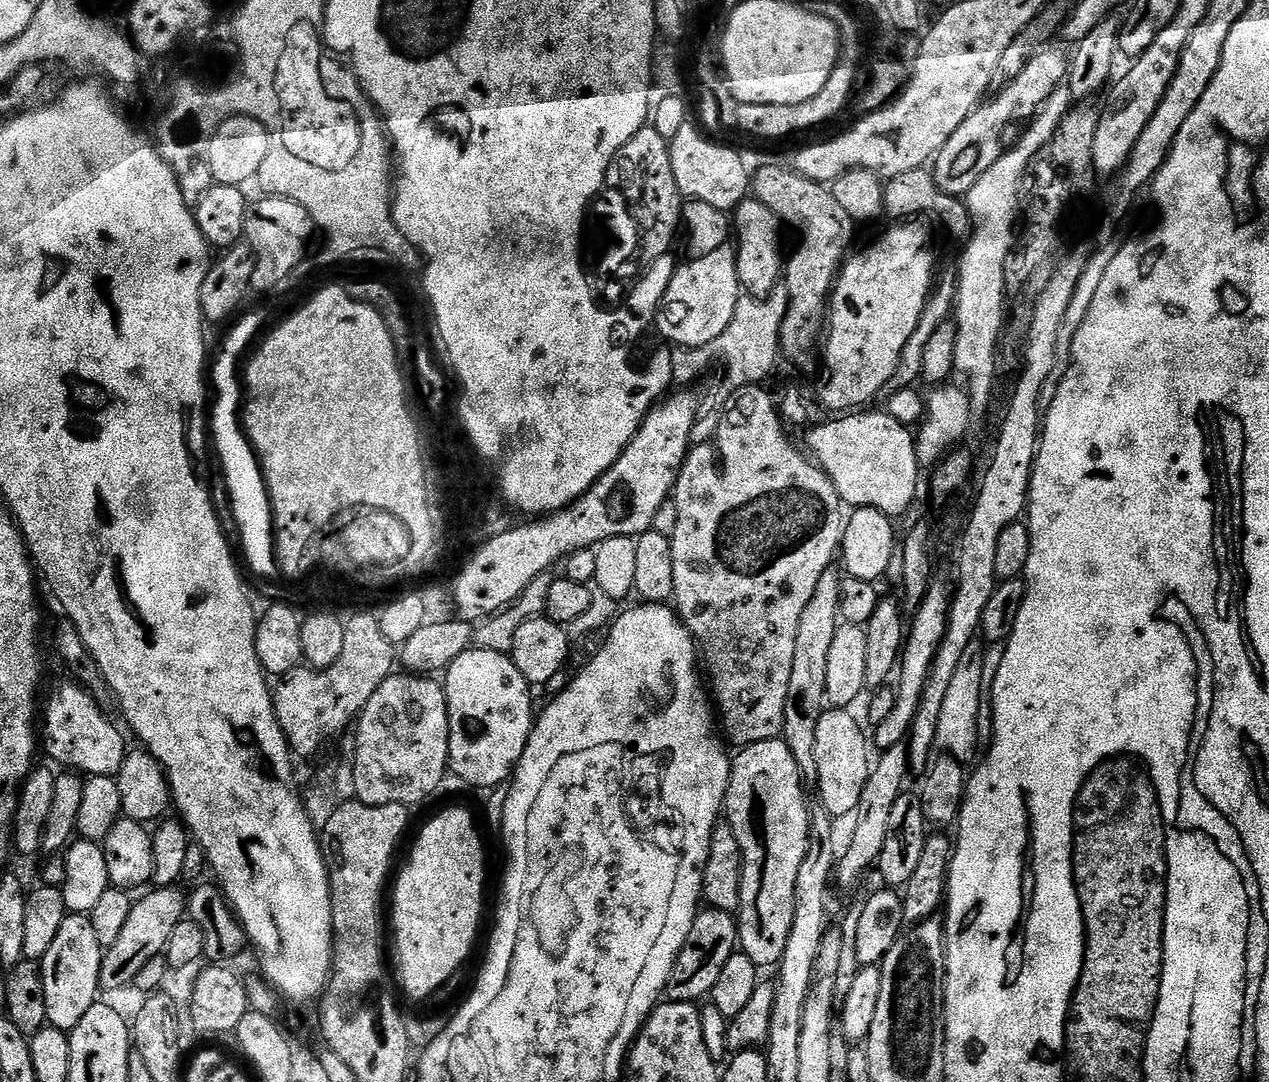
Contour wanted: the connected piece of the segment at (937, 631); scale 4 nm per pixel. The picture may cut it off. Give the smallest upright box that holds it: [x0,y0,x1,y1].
[876,578,952,749]

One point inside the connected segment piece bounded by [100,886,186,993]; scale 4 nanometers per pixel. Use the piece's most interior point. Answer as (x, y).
(152, 919)

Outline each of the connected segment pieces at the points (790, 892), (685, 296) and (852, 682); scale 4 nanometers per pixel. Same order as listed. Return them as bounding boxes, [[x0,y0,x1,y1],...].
[[726,738,810,969],[654,243,742,348],[814,623,870,818]]

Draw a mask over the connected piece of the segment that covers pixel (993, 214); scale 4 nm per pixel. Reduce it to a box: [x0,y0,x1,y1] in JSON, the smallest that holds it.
[954,86,1074,410]

